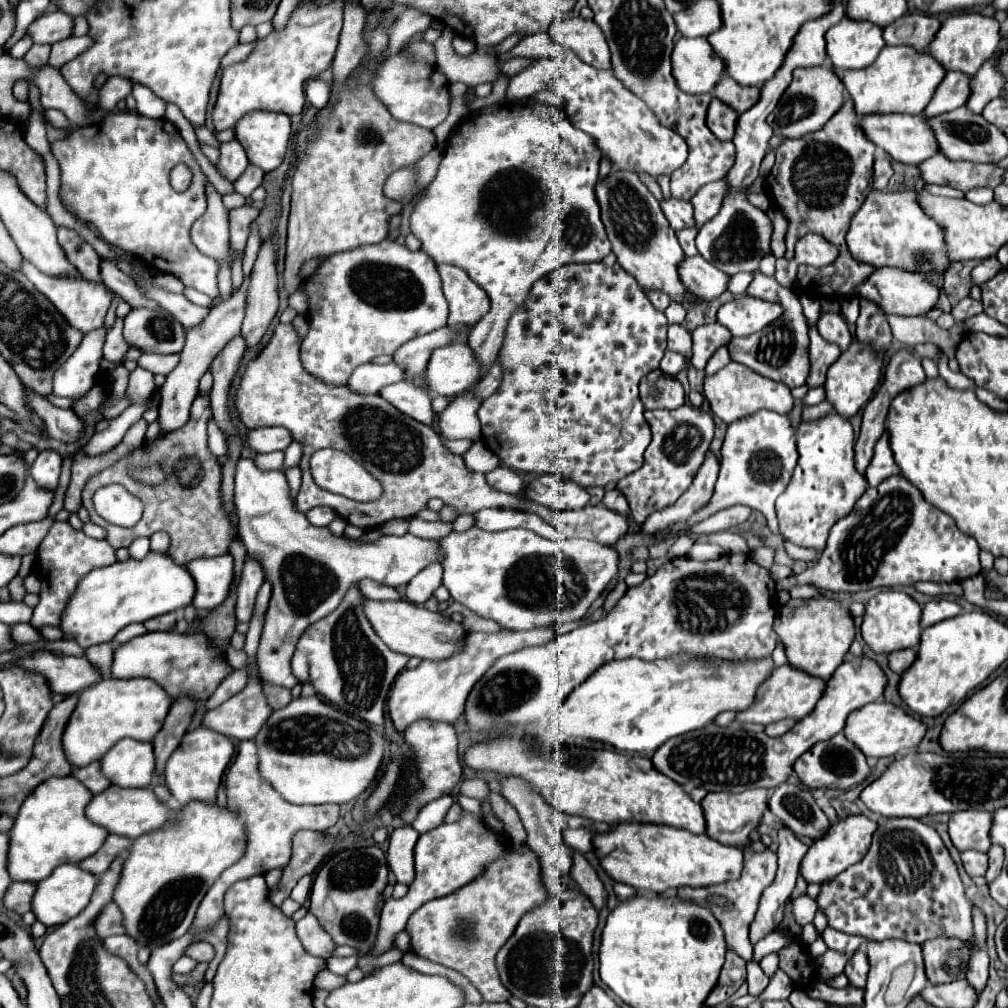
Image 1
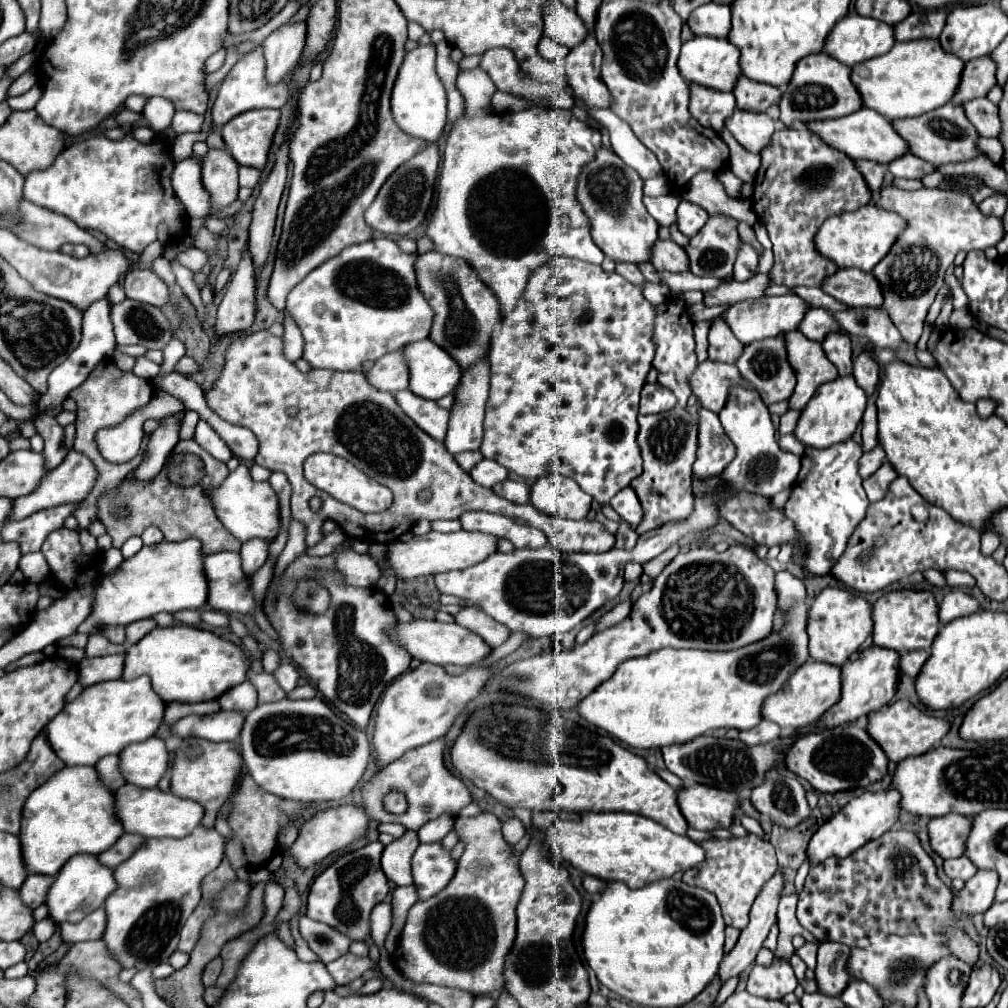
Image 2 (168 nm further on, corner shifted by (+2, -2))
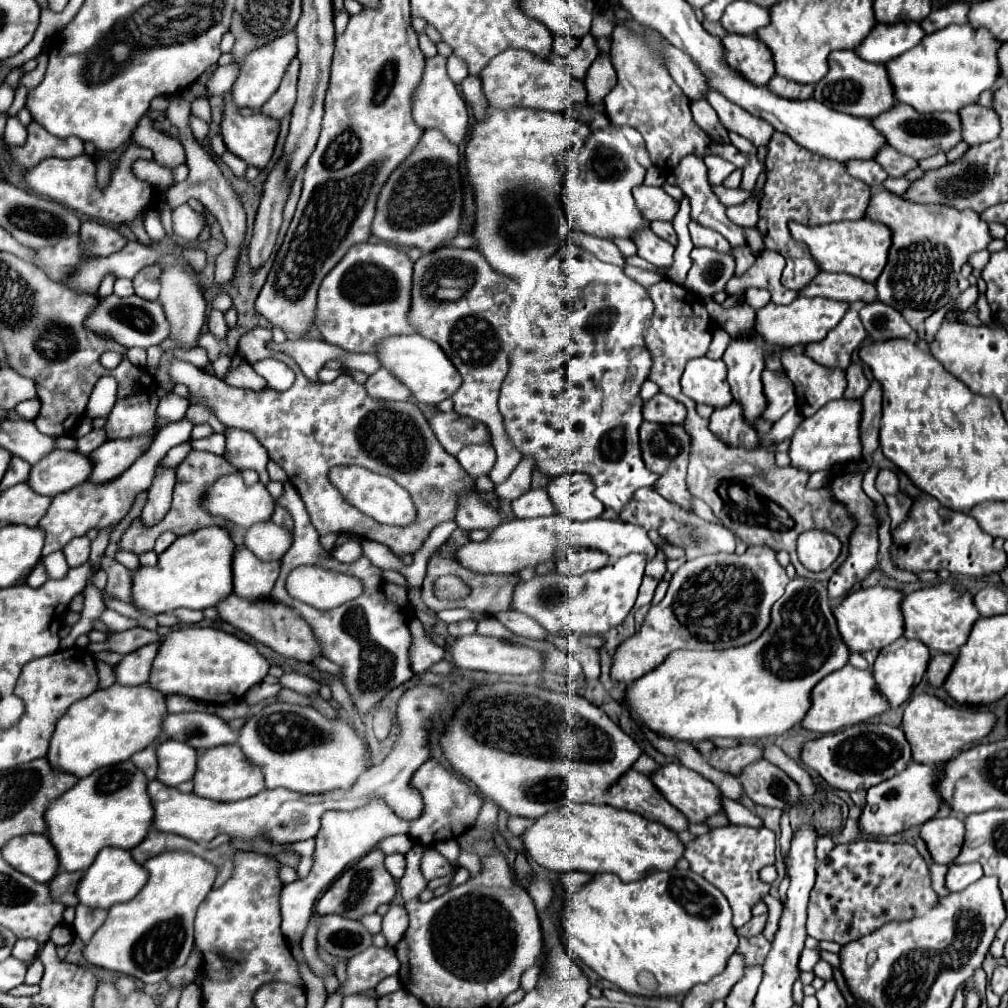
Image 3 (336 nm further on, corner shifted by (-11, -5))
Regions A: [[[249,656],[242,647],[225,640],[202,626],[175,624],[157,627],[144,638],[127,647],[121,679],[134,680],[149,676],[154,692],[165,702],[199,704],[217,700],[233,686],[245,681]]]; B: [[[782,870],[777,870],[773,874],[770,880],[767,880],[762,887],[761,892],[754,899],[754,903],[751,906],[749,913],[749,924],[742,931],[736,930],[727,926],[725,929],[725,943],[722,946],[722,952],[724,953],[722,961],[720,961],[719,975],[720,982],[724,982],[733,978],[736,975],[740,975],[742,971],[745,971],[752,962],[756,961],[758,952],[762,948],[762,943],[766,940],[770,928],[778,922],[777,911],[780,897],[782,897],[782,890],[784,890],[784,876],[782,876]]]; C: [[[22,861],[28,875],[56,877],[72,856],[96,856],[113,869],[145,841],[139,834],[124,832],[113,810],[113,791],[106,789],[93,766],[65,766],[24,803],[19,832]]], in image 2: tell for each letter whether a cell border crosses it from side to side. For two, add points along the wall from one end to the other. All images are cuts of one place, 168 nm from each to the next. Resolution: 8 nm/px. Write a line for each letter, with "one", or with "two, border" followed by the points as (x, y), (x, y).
A: one
B: two, border (741, 931), (733, 947), (724, 954)
C: two, border (123, 831), (117, 840), (97, 857)

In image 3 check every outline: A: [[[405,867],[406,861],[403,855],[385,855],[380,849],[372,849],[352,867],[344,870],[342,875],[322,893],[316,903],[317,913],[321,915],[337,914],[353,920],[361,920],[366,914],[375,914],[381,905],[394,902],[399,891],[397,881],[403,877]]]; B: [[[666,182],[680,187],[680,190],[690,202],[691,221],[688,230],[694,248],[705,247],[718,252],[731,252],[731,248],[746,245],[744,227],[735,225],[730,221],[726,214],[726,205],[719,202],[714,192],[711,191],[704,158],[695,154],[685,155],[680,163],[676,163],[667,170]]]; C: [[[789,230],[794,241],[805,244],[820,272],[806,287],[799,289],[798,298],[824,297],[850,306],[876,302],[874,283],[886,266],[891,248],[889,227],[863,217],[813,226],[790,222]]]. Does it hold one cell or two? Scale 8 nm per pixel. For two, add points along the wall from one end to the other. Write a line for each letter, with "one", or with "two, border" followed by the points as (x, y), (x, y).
A: two, border (386, 855), (383, 859), (384, 867), (397, 880)
B: two, border (691, 220), (716, 230), (732, 247)
C: two, border (820, 272), (843, 272), (873, 283)

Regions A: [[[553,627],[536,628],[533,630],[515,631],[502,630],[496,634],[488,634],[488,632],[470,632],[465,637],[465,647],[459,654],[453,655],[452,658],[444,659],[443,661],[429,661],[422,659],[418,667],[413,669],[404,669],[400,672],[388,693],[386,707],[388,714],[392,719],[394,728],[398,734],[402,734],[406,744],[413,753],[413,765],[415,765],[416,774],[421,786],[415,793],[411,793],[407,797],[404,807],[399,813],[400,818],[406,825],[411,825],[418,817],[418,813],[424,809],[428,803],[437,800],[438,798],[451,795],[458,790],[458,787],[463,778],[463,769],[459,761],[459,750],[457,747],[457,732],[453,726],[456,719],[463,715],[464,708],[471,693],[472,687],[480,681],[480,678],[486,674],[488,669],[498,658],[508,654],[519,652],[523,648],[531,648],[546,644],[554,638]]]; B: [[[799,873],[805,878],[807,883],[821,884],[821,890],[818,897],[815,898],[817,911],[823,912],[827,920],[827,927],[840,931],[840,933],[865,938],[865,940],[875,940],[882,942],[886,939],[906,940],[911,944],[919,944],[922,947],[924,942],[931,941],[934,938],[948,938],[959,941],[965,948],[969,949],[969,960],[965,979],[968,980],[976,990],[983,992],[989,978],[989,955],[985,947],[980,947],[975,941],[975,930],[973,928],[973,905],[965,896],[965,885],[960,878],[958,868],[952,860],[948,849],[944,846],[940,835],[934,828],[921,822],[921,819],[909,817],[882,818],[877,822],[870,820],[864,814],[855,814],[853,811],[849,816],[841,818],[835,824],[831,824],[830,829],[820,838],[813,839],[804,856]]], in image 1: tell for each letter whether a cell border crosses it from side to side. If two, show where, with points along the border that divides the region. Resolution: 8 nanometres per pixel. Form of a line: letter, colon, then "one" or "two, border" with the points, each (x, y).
A: two, border (452, 724), (447, 721), (416, 720), (403, 734)
B: two, border (878, 821), (870, 844), (863, 856), (833, 877), (826, 878), (820, 883)

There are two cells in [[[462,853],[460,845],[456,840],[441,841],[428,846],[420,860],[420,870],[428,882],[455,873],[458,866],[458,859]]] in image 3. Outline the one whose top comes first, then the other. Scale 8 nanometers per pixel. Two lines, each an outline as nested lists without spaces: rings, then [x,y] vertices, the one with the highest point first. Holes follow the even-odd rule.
[[[456,840],[437,842],[437,844],[434,844],[434,848],[451,863],[453,868],[457,869],[459,867],[458,859],[462,850],[460,850],[460,845]]]
[[[428,846],[423,853],[423,857],[420,860],[420,870],[428,882],[437,879],[438,877],[445,877],[445,875],[451,875],[455,873],[455,868],[451,866],[451,863],[435,850],[434,846]]]

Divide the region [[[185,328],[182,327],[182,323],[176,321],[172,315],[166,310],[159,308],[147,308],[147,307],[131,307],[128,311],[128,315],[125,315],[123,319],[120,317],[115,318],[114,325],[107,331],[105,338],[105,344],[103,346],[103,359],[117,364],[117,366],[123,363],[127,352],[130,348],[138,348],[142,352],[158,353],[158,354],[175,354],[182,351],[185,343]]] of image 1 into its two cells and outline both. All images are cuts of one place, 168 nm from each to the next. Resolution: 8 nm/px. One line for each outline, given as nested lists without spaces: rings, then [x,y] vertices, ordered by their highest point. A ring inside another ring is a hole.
[[[131,307],[123,318],[124,340],[142,352],[179,353],[184,347],[185,334],[182,323],[161,307]]]
[[[115,318],[114,325],[107,331],[105,344],[103,346],[103,359],[117,364],[123,363],[131,346],[126,343],[123,336],[123,319]]]

